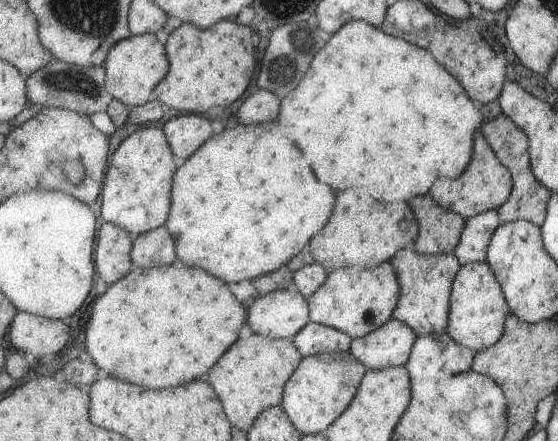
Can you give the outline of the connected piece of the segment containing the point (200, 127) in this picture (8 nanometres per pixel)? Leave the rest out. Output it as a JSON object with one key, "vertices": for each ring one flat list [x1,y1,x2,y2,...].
{"vertices":[[186,113,170,119,164,126,174,154,187,161,204,143,212,139,214,128,208,116]]}

